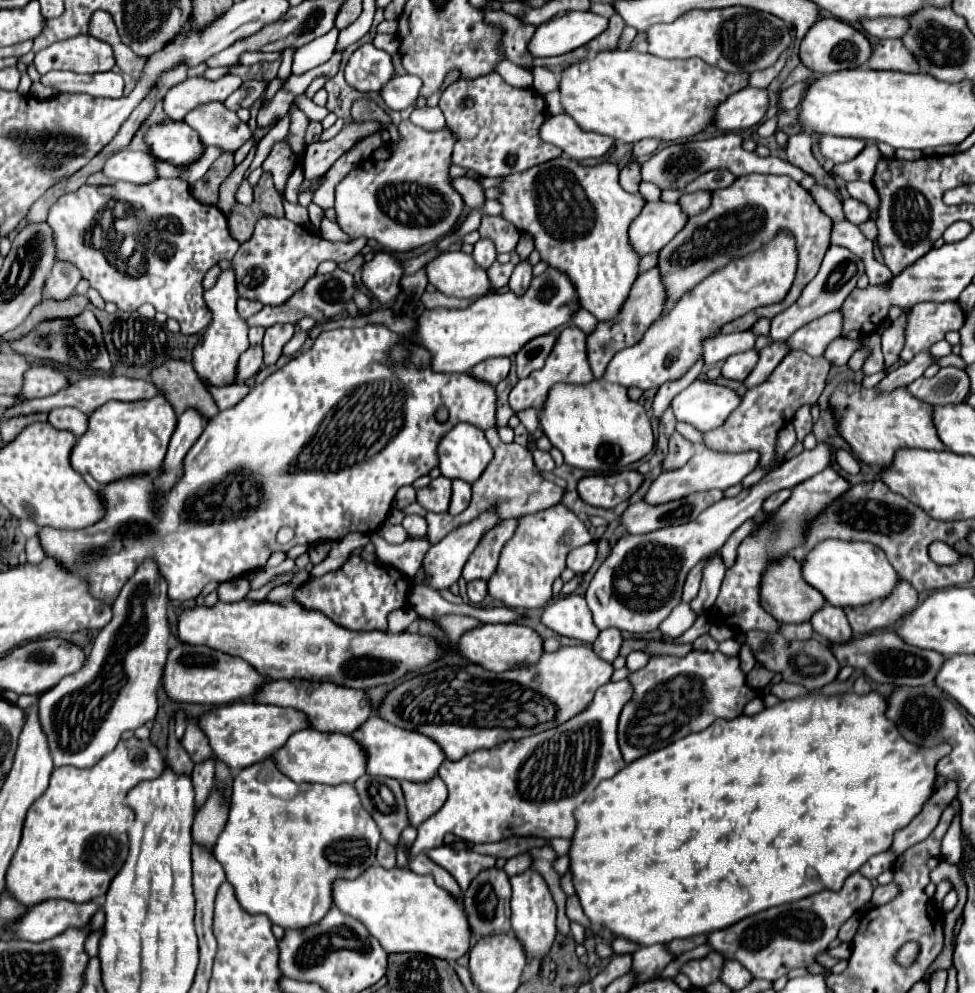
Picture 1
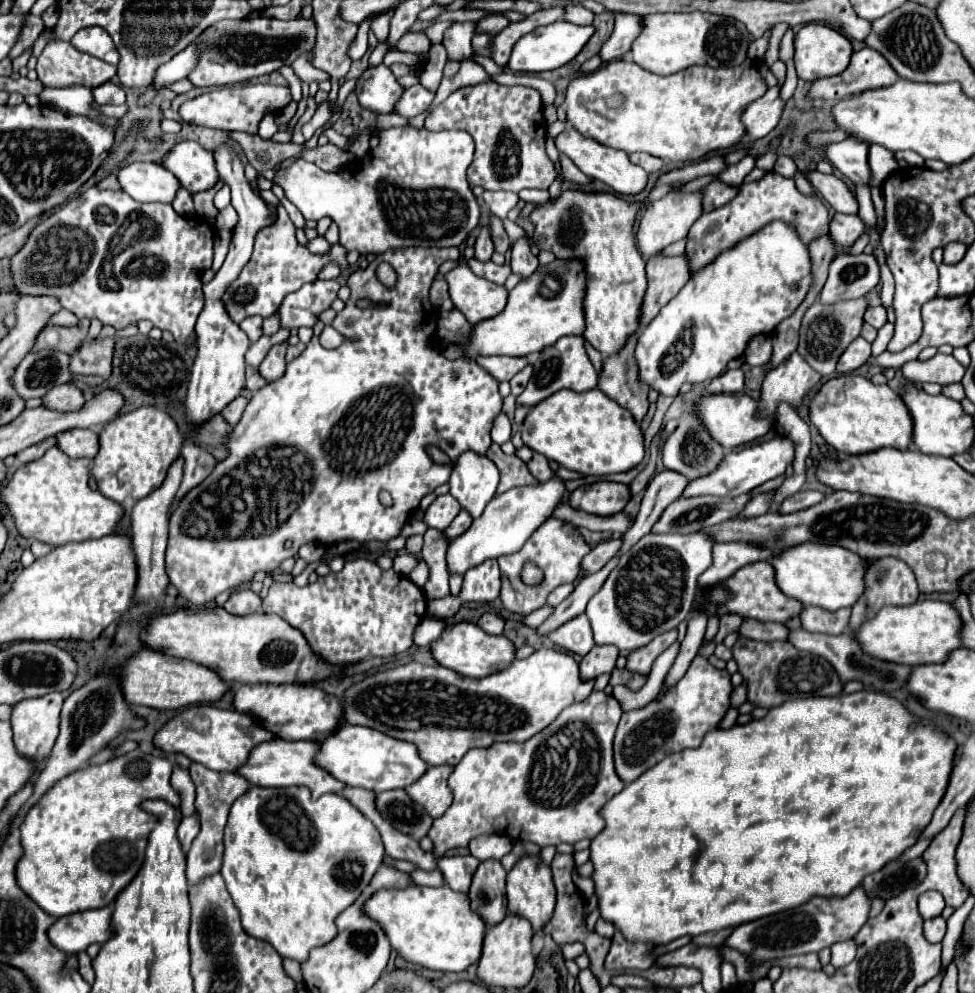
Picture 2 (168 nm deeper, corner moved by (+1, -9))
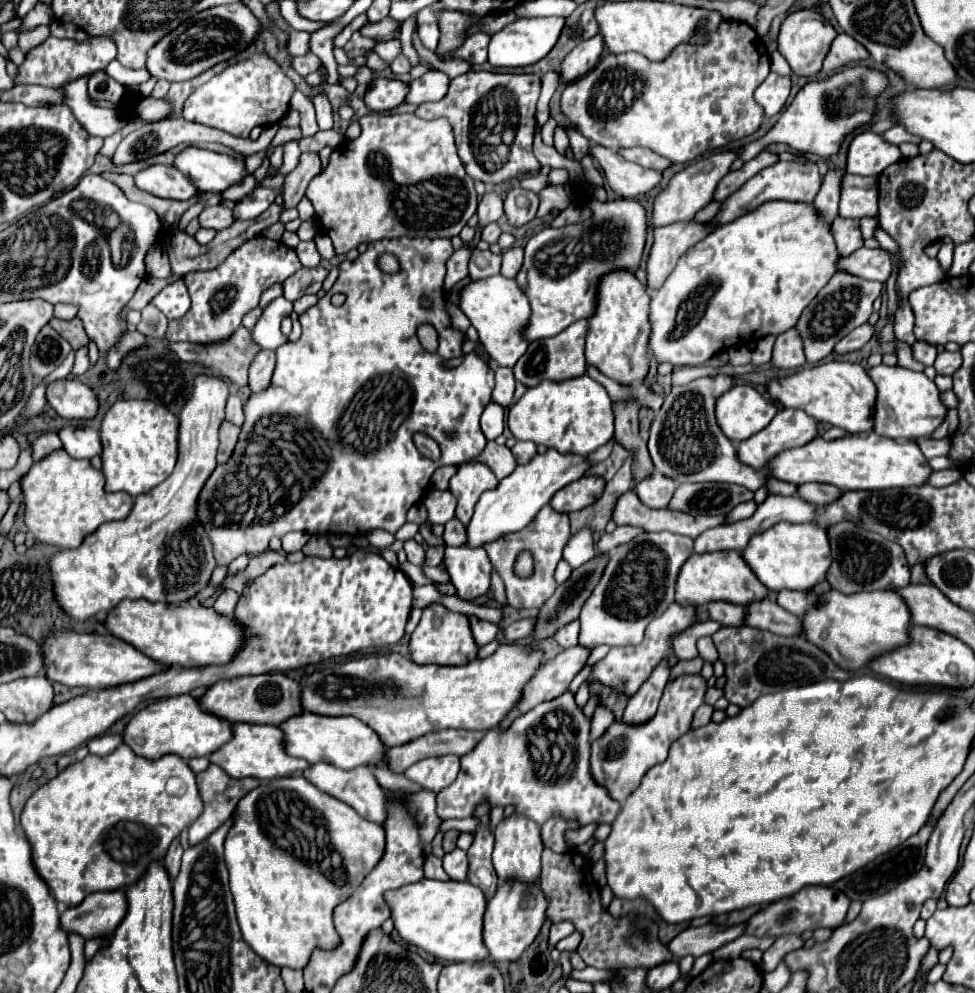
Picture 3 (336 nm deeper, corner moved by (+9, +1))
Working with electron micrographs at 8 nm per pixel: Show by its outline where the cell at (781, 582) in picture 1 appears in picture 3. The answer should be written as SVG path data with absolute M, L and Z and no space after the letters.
M721 551L721 553L705 553L691 555L687 563L681 567L677 585L675 585L675 601L679 605L695 605L697 609L705 607L711 601L727 601L735 605L751 605L767 597L767 587L757 581L751 567L739 551Z

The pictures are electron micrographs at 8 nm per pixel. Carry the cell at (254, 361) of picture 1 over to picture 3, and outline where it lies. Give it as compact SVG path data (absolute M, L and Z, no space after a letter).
M279 297L269 303L269 307L263 311L261 319L257 321L255 329L251 331L253 343L257 343L261 349L277 349L279 345L287 343L287 337L281 333L281 321L289 317L293 311L293 303L285 297Z

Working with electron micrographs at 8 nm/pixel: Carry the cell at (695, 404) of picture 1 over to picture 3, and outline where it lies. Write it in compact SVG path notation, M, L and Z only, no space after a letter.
M735 385L715 405L717 423L733 443L765 429L775 413L777 407L751 385Z

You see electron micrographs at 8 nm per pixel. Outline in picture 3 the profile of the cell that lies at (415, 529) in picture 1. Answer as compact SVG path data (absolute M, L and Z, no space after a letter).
M407 539L405 541L405 553L407 553L407 559L409 559L409 563L413 563L413 565L423 565L423 559L425 559L425 549L415 541L415 539Z

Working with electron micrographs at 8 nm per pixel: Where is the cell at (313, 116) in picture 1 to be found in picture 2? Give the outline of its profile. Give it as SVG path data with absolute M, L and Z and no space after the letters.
M333 128L324 130L323 134L328 137L330 143L338 146L342 150L348 150L348 138L337 133Z

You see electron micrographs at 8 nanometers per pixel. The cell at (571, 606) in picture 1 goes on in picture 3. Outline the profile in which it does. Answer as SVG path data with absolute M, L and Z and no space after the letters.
M575 619L575 621L563 625L561 629L557 629L555 635L553 635L553 639L555 639L561 647L565 647L565 649L579 645L579 619Z

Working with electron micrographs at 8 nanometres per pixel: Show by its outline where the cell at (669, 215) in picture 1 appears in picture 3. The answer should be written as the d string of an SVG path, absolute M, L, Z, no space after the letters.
M725 151L725 153L715 153L709 155L707 159L701 159L693 165L687 165L683 171L675 173L665 189L659 191L659 195L653 199L653 215L651 215L651 225L657 229L659 225L671 225L677 221L689 221L693 215L703 209L707 203L711 203L713 191L719 183L719 179L729 171L731 163L735 161L735 151Z

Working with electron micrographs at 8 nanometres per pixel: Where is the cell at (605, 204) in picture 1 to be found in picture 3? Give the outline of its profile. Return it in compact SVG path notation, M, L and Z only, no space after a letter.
M617 269L599 279L597 307L591 319L587 319L585 357L589 365L601 369L607 377L617 379L621 385L643 381L649 369L647 341L649 341L649 293L643 283L627 269Z

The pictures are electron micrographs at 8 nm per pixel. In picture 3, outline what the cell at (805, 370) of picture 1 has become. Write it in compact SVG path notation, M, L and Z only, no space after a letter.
M789 329L787 333L781 333L773 347L771 367L773 369L799 369L805 365L803 355L803 343L795 329Z

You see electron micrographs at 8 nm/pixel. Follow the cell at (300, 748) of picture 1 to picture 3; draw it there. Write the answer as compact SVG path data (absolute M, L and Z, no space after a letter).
M235 723L235 735L229 743L223 745L223 749L215 751L211 755L211 763L225 769L231 777L255 777L259 781L273 779L273 777L287 777L293 773L305 773L311 765L303 759L295 759L289 753L285 753L285 737L283 731L275 725L249 725L249 723Z

